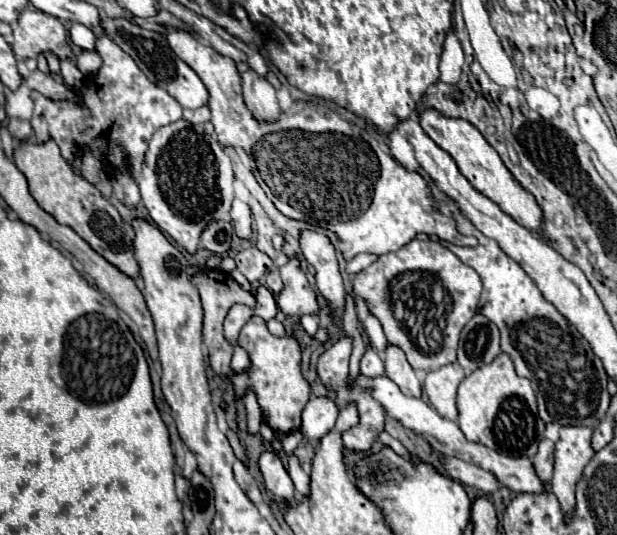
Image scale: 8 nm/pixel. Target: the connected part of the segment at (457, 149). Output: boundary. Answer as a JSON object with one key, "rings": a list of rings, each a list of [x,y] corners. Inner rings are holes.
{"rings":[[[428,107],[424,111],[420,111],[418,115],[418,123],[424,129],[424,133],[428,133],[428,137],[432,137],[432,141],[436,141],[436,145],[440,145],[440,149],[444,149],[446,153],[452,155],[452,159],[456,161],[460,173],[474,185],[474,189],[478,189],[480,193],[484,193],[490,201],[496,201],[496,205],[508,213],[514,221],[518,221],[520,225],[528,227],[532,233],[536,233],[540,237],[540,223],[542,223],[542,211],[538,207],[538,203],[534,201],[534,197],[524,191],[512,177],[512,173],[504,167],[500,155],[496,153],[496,149],[492,149],[488,145],[488,141],[484,141],[484,135],[470,125],[464,119],[456,119],[456,117],[446,117],[440,111]]]}

